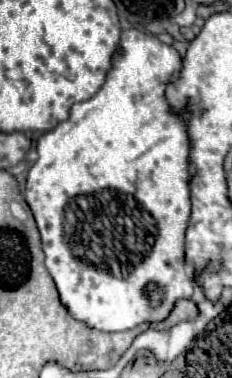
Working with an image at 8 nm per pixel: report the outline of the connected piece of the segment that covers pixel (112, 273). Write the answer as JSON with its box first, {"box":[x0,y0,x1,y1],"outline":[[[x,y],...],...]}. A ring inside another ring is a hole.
{"box":[23,28,193,332],"outline":[[[137,28],[123,30],[119,46],[121,46],[121,54],[115,52],[111,70],[107,72],[107,80],[99,88],[99,92],[91,100],[77,102],[71,108],[71,116],[67,122],[61,122],[57,128],[39,136],[37,148],[35,148],[39,158],[29,168],[27,184],[25,184],[25,192],[23,192],[27,204],[37,220],[41,240],[43,240],[45,266],[55,280],[61,304],[69,310],[69,314],[75,320],[87,324],[89,328],[101,330],[101,332],[125,332],[143,322],[163,322],[171,314],[173,306],[179,300],[193,296],[193,282],[191,282],[189,274],[185,272],[185,262],[183,262],[183,234],[187,228],[187,214],[191,214],[191,202],[189,202],[189,194],[187,194],[187,178],[189,178],[189,172],[187,172],[187,168],[189,168],[187,126],[183,126],[183,118],[179,118],[179,114],[171,114],[171,110],[167,110],[167,100],[163,98],[167,82],[173,82],[179,76],[181,56],[173,46],[161,42],[157,36],[139,32]],[[147,282],[157,282],[159,290],[163,290],[163,306],[159,306],[159,310],[151,310],[151,306],[147,306],[147,296],[143,294],[143,286]]]}

